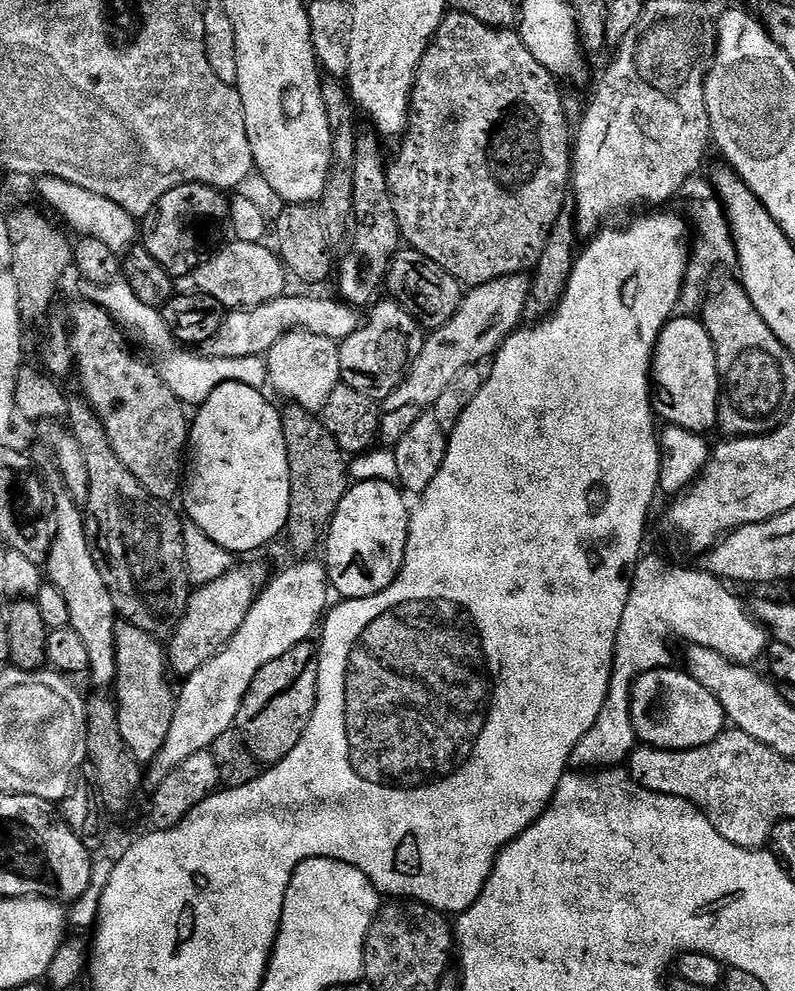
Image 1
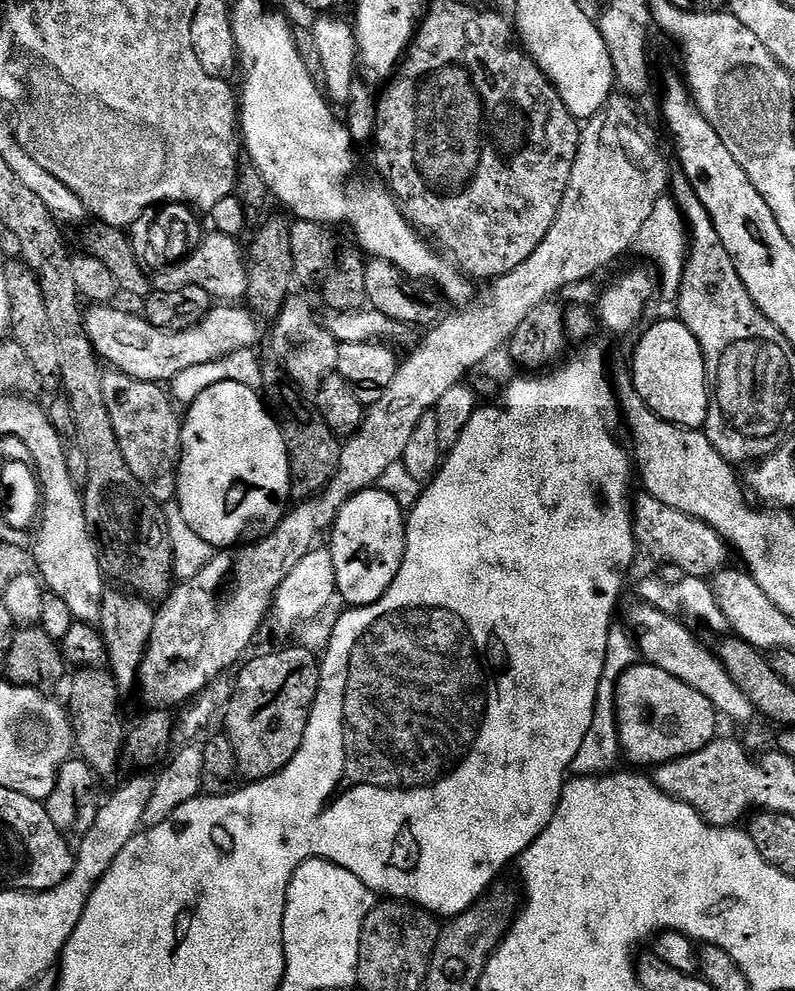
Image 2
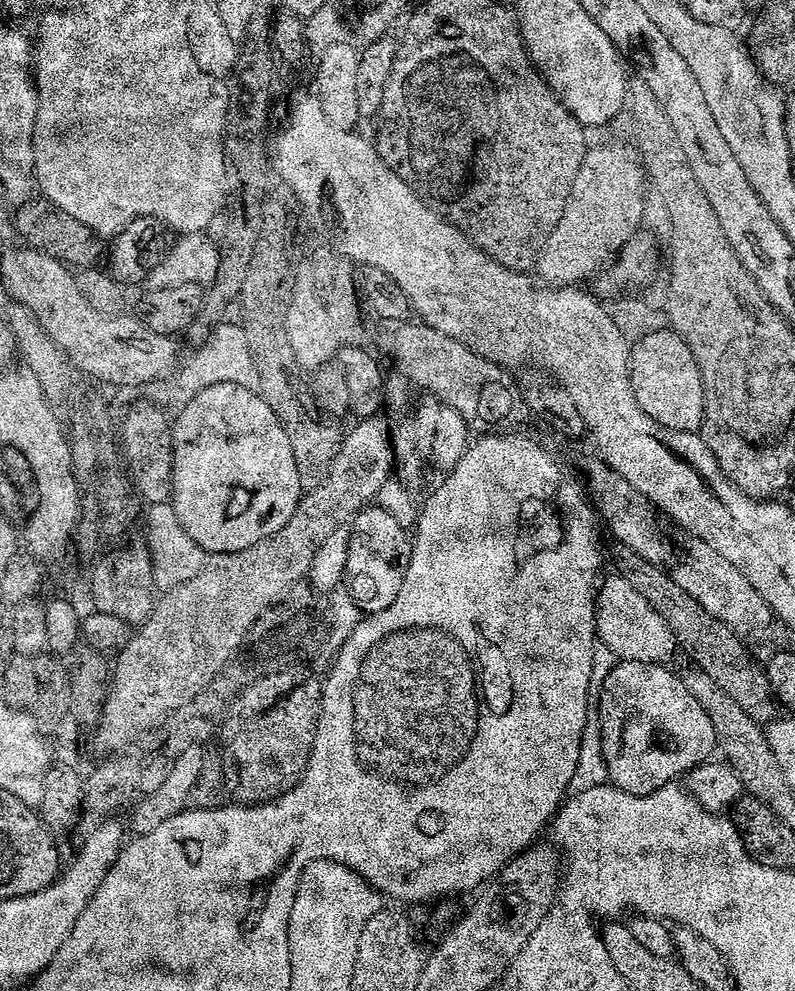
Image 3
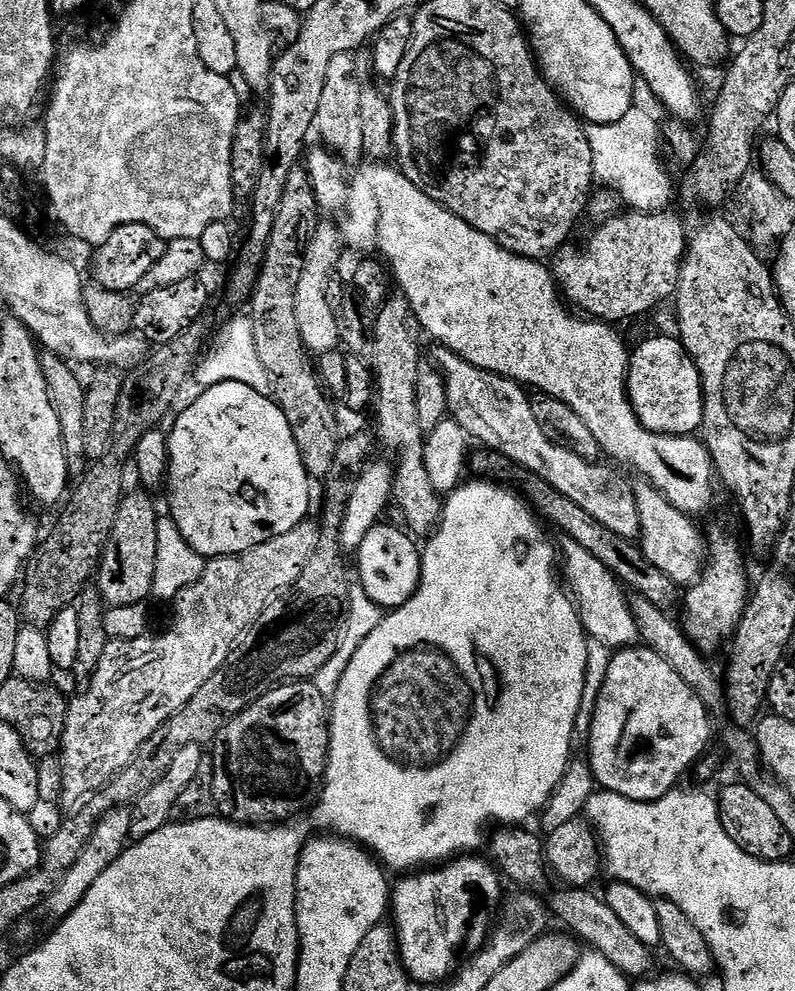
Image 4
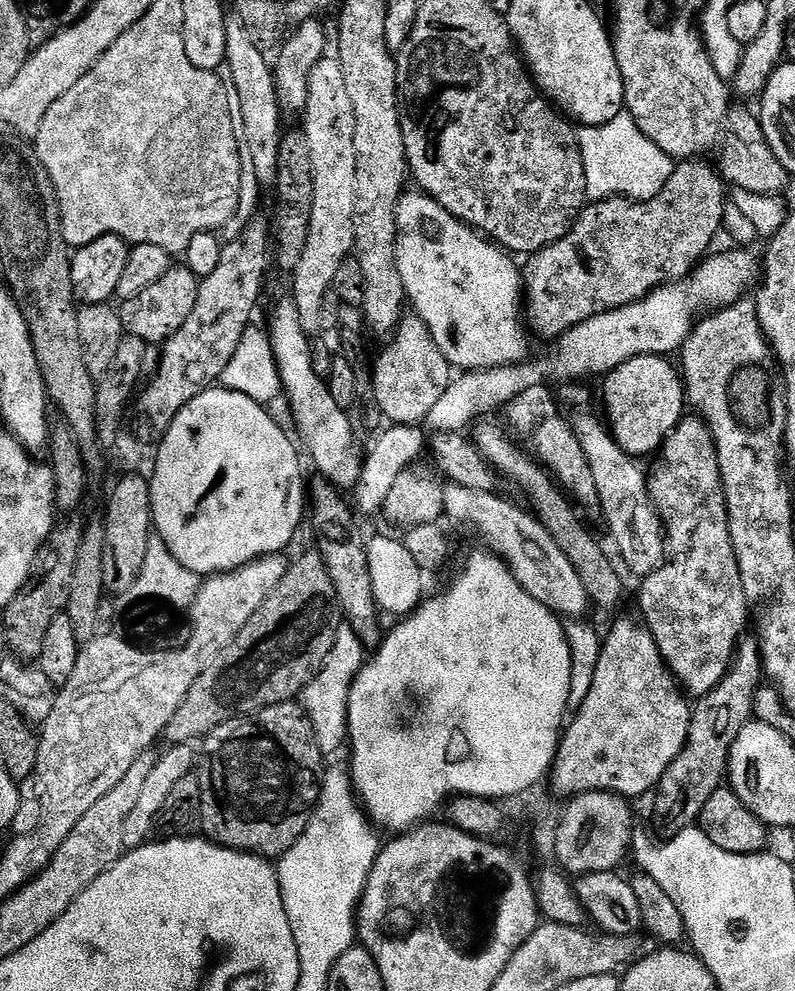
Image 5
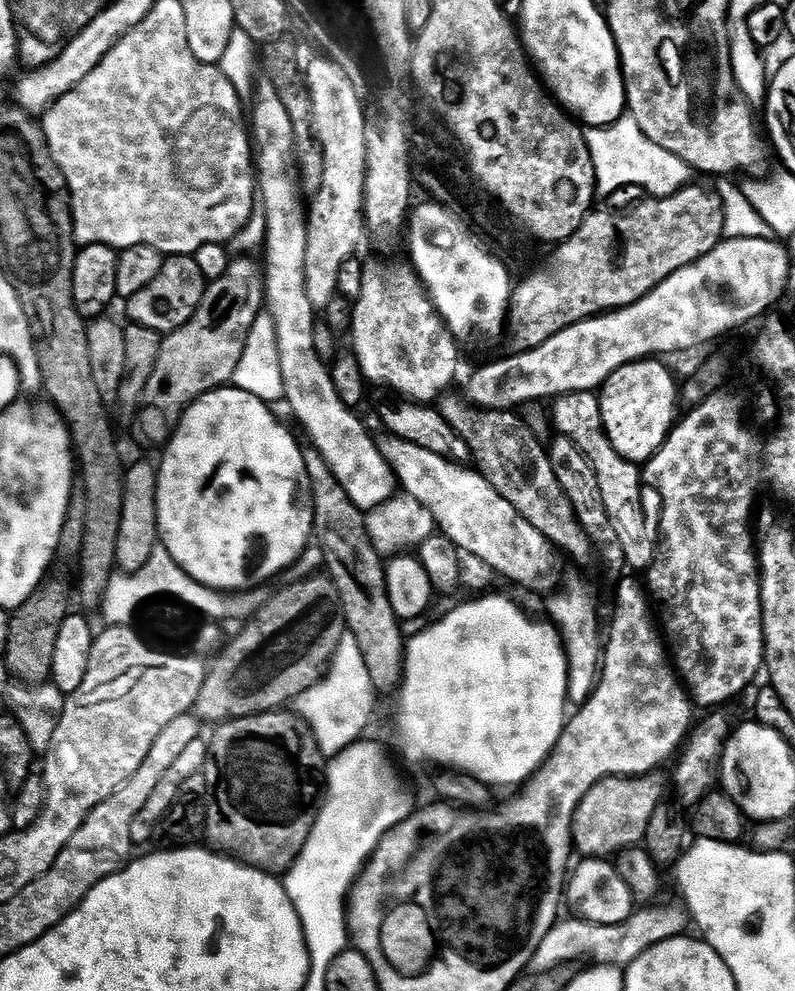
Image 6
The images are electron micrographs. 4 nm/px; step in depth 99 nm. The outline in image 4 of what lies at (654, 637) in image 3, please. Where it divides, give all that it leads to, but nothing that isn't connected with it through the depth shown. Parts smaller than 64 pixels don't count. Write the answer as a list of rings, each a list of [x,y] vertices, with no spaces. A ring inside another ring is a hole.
[[[572,541],[562,546],[567,558],[566,584],[578,597],[580,620],[584,623],[587,635],[605,643],[613,650],[633,647],[640,640],[640,631],[634,622],[634,614],[628,606],[626,592],[620,581],[616,579],[613,572],[606,570],[602,562],[598,562],[592,554],[587,553],[576,542]],[[578,595],[580,595],[580,600]]]

